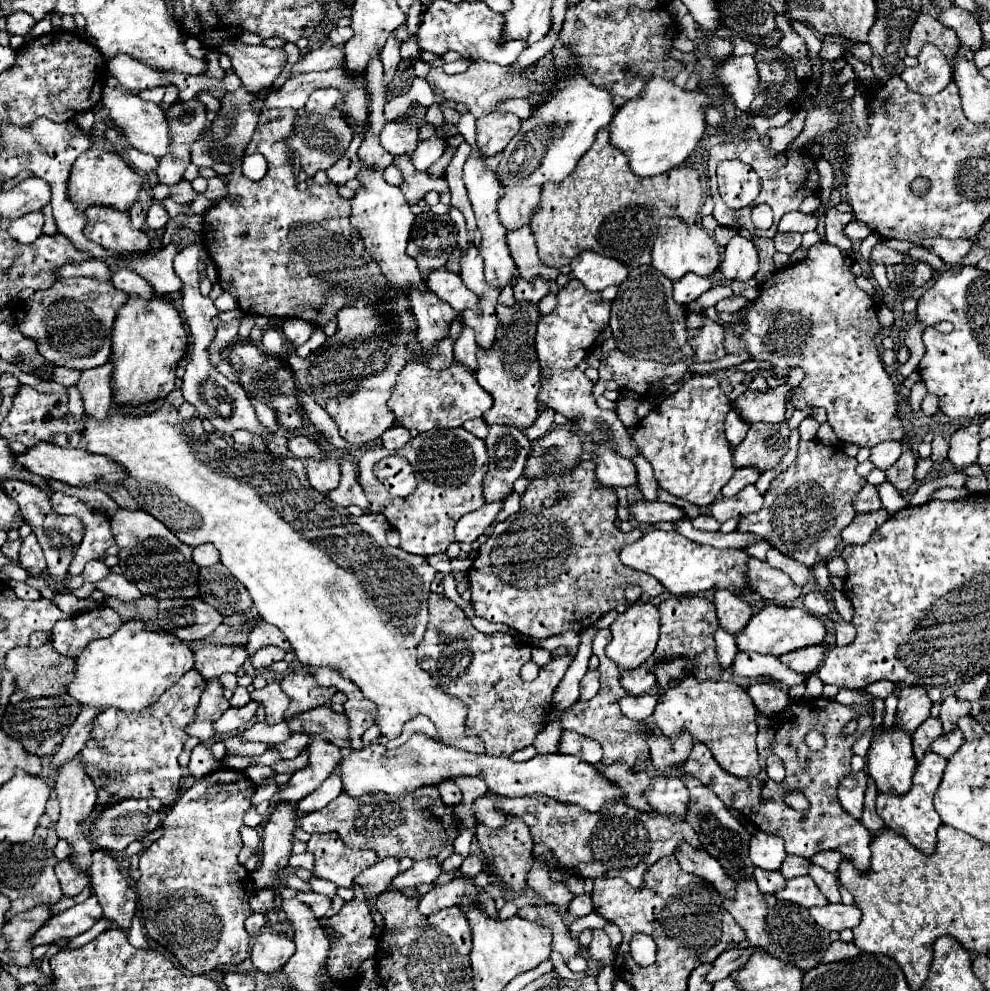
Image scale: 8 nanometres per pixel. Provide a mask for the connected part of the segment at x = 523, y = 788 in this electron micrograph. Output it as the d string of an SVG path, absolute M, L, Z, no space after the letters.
M421 733L411 735L411 739L397 749L387 749L379 743L373 743L361 751L349 751L349 755L339 761L339 767L343 791L351 797L361 797L375 791L403 795L423 785L437 785L443 779L471 775L481 777L489 785L489 791L501 797L547 795L563 803L581 805L587 811L601 811L605 805L625 799L625 793L605 775L599 775L599 771L595 771L595 765L585 763L583 759L575 759L573 755L537 755L531 761L515 763L511 759L495 759L489 755L459 751Z

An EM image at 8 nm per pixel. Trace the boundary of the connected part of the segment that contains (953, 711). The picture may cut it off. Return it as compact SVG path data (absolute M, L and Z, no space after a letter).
M947 697L947 699L941 703L941 715L939 715L941 721L943 721L945 733L953 731L953 729L955 729L953 725L957 723L957 719L969 715L969 711L971 711L971 703L963 703L963 701L955 699L955 697Z

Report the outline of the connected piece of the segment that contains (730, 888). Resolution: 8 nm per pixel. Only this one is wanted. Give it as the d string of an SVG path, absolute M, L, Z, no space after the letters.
M681 845L675 851L675 857L677 857L677 861L679 861L683 871L703 877L723 897L729 897L729 899L735 897L735 881L723 871L723 867L719 867L717 859L711 859L711 855L707 855L707 851L693 849L689 845Z

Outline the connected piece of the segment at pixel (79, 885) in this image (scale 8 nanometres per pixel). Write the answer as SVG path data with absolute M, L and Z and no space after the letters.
M63 859L55 865L55 873L59 877L59 883L61 883L61 891L65 897L75 897L79 895L87 883L89 883L89 877L85 873L79 873L73 863L69 859Z

